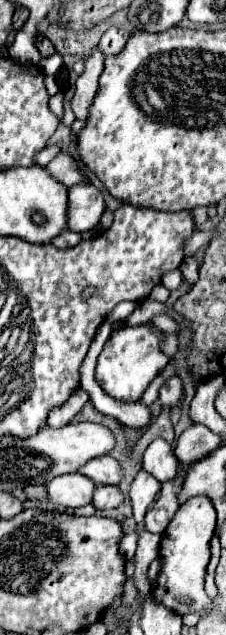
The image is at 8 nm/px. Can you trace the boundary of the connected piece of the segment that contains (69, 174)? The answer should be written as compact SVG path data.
M64 150L46 166L46 170L50 172L52 178L56 178L58 182L62 182L68 188L82 182L82 174L78 170L76 160L72 156L68 156Z

